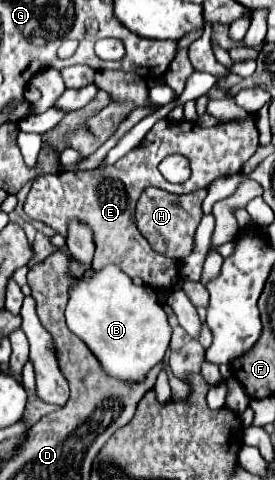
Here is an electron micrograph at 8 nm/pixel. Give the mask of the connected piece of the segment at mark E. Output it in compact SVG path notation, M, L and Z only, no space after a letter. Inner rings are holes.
M249 115L245 121L217 123L211 129L205 129L191 121L169 123L167 119L161 119L145 135L141 147L129 151L109 167L79 173L61 171L37 177L33 181L33 187L27 195L23 209L29 217L43 221L61 235L67 235L67 223L71 219L85 221L95 231L97 251L93 259L93 269L101 269L103 265L115 263L129 277L141 277L145 285L153 289L169 289L171 279L177 277L177 261L175 259L171 261L169 257L155 253L147 243L147 239L139 233L135 225L135 203L139 195L149 185L177 195L207 189L215 179L239 173L243 163L257 151L257 139L259 139L257 115ZM171 153L181 153L183 157L189 159L191 177L181 185L165 181L161 171L157 169L159 163Z

